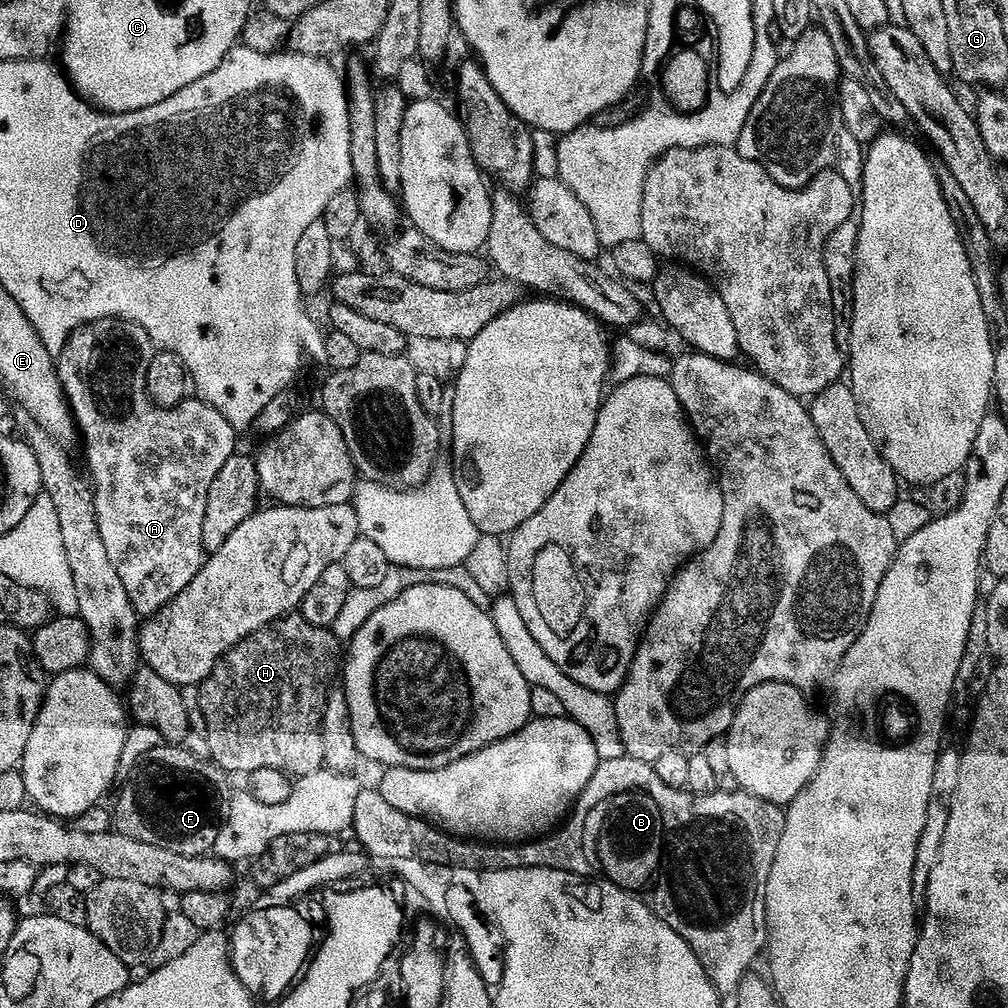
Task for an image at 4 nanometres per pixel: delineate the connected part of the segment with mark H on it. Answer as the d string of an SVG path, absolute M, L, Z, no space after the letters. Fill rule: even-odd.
M289 614L267 628L261 629L241 641L232 651L220 661L216 669L201 684L198 692L200 708L206 722L206 737L210 744L211 759L217 763L224 772L245 772L251 774L258 770L278 770L292 778L309 776L321 771L325 767L323 736L324 736L324 712L327 710L328 698L332 687L332 679L337 679L342 668L342 642L336 637L335 631L327 628L319 628L304 620L300 614Z

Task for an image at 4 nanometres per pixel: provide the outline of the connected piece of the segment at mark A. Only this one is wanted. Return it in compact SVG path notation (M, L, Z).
M95 320L93 324L86 324L77 332L72 333L65 346L62 355L58 360L58 367L63 373L64 395L68 397L68 402L72 406L76 417L77 425L81 428L88 438L88 464L92 467L92 476L94 481L95 503L98 528L101 530L102 543L106 546L106 553L109 554L110 562L118 572L122 583L126 586L126 592L129 595L130 602L140 618L151 618L157 612L161 612L166 605L178 594L198 578L200 571L204 569L206 563L206 549L204 546L204 519L206 518L206 506L208 505L208 495L210 494L211 484L214 482L220 467L220 446L221 444L215 437L220 433L220 428L216 428L216 420L212 420L212 439L209 439L208 445L204 442L194 444L193 450L188 452L184 444L188 444L188 428L184 428L184 420L176 420L176 416L160 416L163 409L156 407L148 395L148 364L146 358L151 357L154 352L152 336L142 326L138 326L133 320Z

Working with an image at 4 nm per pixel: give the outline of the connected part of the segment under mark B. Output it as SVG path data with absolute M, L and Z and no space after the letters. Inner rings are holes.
M625 755L614 761L601 762L594 774L594 778L590 780L586 790L580 795L580 799L576 801L574 811L567 817L563 827L555 834L549 835L547 838L537 839L535 842L524 842L519 846L488 846L485 847L488 848L485 852L475 852L471 848L471 846L473 847L471 843L455 836L449 836L446 832L441 832L436 825L428 823L427 820L418 816L411 816L410 814L402 814L402 810L394 810L394 806L390 806L390 802L386 802L386 798L382 798L382 794L378 790L372 790L372 792L368 792L368 790L360 791L358 794L358 806L354 806L352 828L354 833L356 832L357 838L360 839L361 846L359 847L369 857L375 858L377 861L381 856L423 857L424 860L439 861L440 864L460 865L460 868L479 868L484 866L489 872L514 870L515 868L549 868L550 870L561 868L564 872L575 872L577 876L585 878L592 878L599 874L609 884L619 886L623 892L635 894L662 923L670 926L670 930L677 932L691 946L696 957L704 965L704 970L709 976L710 982L716 988L717 994L721 998L727 998L727 996L735 998L740 995L740 987L744 977L753 971L752 963L759 956L761 959L762 953L768 946L768 920L756 920L756 916L760 916L760 888L766 888L766 882L770 878L770 870L774 866L774 858L778 854L780 835L786 830L786 812L783 807L772 804L770 801L760 800L758 797L752 796L751 793L743 790L734 792L717 790L714 793L710 793L709 796L697 796L695 793L683 788L671 788L666 786L666 782L662 782L662 778L658 778L653 765L647 764L644 760L633 760L631 756Z

